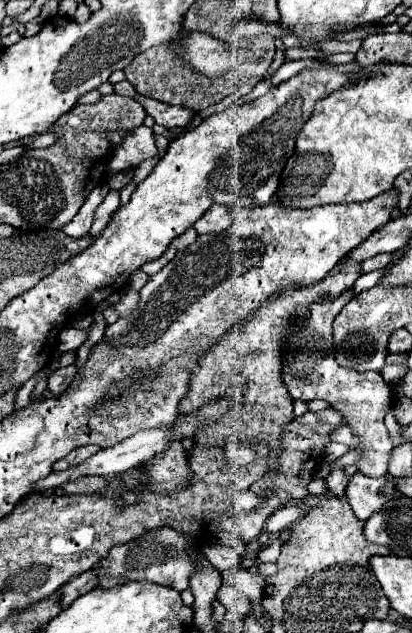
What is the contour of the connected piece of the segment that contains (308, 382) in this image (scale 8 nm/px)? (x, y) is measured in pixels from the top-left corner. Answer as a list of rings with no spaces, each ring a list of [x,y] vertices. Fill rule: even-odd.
[[[347,290],[339,298],[327,298],[325,302],[313,304],[309,320],[299,322],[291,330],[287,338],[289,350],[283,356],[283,380],[293,400],[325,400],[345,418],[353,434],[361,438],[361,444],[357,448],[363,450],[363,456],[355,462],[357,470],[365,476],[379,478],[387,474],[387,462],[393,450],[391,438],[383,422],[387,410],[393,406],[391,386],[381,378],[381,372],[361,374],[339,366],[333,354],[333,320],[341,312],[341,308],[351,300],[351,296],[351,290]]]

